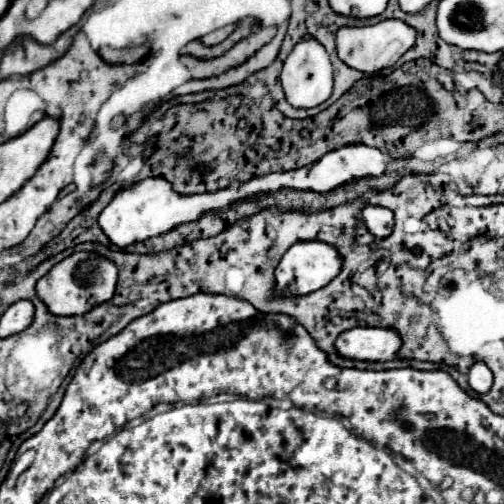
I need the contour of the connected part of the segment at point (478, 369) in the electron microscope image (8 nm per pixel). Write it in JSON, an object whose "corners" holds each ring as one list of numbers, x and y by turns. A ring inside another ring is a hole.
{"corners":[[475,363,471,367,471,371,467,373,467,377,469,377,469,387,475,393,483,395,483,393,487,393,491,389,491,371,487,369,485,363]]}

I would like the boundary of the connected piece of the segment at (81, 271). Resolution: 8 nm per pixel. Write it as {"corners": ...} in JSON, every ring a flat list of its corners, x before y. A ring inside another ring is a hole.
{"corners":[[73,253,57,263,49,275,37,281,37,297,47,305,51,315,85,315,93,307,109,301,115,295,117,269,111,261,95,253]]}

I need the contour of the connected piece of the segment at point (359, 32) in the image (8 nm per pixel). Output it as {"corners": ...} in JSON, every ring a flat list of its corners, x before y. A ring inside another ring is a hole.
{"corners":[[387,19,381,21,377,25,369,25,369,27,343,27,337,31,337,55,339,59,361,71,361,73,375,73,379,69,385,67,393,67,399,57,415,43,415,29,411,29,409,25,405,25,399,19]]}

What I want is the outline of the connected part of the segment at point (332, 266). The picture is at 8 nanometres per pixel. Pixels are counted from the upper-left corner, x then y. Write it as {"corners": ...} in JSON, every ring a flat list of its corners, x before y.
{"corners":[[301,241,295,243,281,259,281,263,275,269,275,295,281,297,299,297,299,295,309,295,321,287,325,287,341,269,341,257,337,251,319,241]]}

